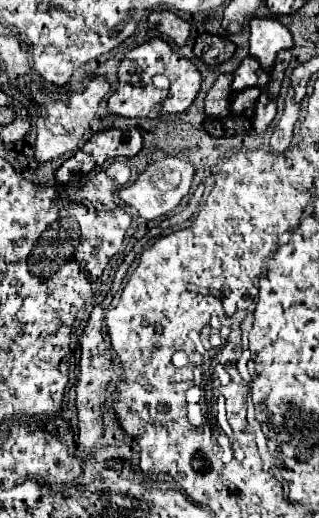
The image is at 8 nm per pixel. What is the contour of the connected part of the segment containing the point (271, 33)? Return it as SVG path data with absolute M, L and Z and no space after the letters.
M255 17L251 19L249 29L249 55L255 55L255 59L259 59L265 71L273 69L273 61L279 51L293 47L289 29L281 25L277 19Z

